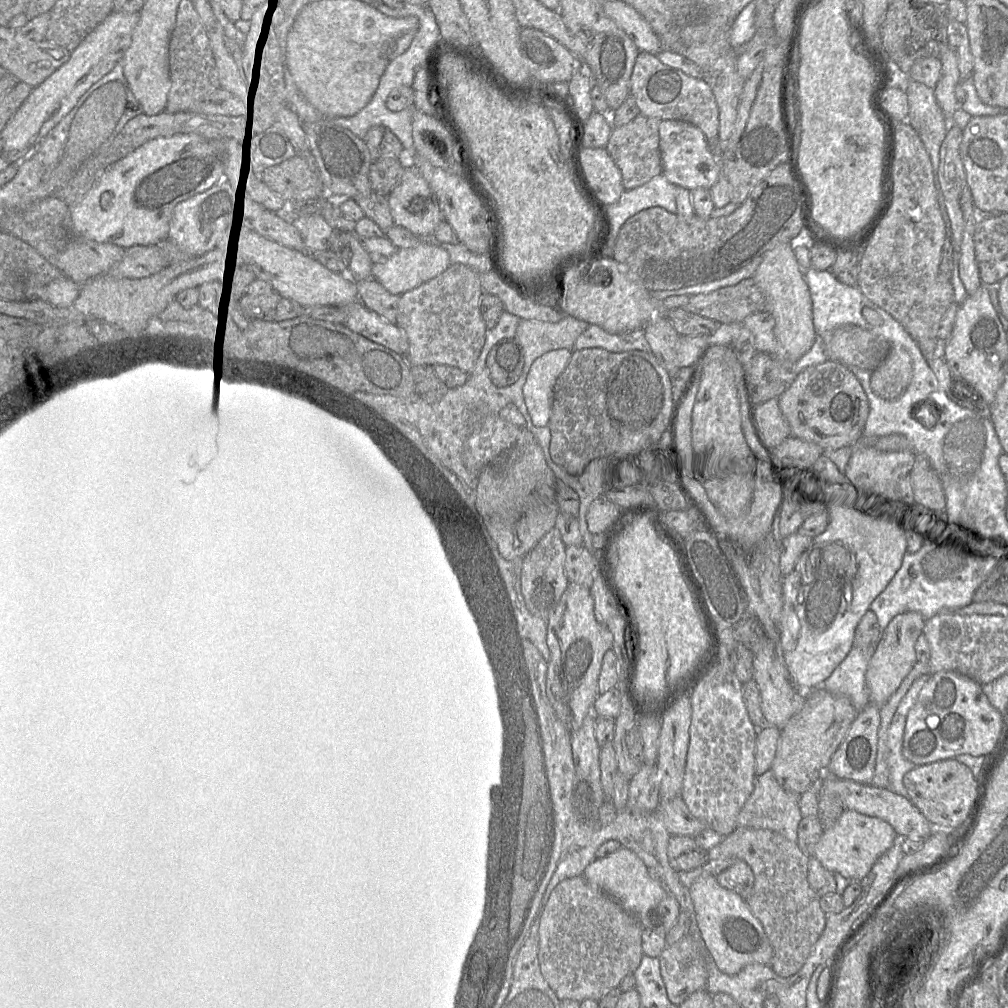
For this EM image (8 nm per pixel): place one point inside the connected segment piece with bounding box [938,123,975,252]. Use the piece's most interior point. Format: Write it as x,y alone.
958,200

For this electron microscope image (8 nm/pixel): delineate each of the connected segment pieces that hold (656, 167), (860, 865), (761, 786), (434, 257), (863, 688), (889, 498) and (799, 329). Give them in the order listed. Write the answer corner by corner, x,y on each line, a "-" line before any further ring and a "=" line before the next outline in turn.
639,114
629,123
613,127
606,149
621,170
625,190
642,186
663,173
659,147
659,124
659,119
=
844,809
836,823
823,831
815,846
813,857
830,872
859,882
878,858
892,846
896,835
892,826
880,818
=
772,770
754,777
754,790
736,819
736,827
750,827
775,831
792,842
797,842
798,825
802,819
798,806
800,794
790,793
777,782
=
423,239
413,248
398,249
386,262
374,264
372,278
378,280
390,293
403,295
444,273
450,265
450,255
445,249
=
852,646
845,659
823,683
823,688
829,692
848,698
857,712
870,703
866,671
874,651
875,647
=
860,439
852,446
853,451
845,466
845,475
858,499
865,504
890,510
901,517
907,516
909,508
900,493
900,482
911,472
915,451
883,452
872,445
861,445
=
782,243
763,254
762,261
752,277
766,296
766,311
771,313
775,320
774,334
778,342
778,351
768,353
772,355
772,360
768,365
767,379
791,384
796,377
795,362
816,341
812,298
805,275
791,245

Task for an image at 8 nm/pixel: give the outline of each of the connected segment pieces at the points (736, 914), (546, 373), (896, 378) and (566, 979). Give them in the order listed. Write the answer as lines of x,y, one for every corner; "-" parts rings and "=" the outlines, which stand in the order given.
704,870
688,889
704,946
721,972
734,975
747,965
770,963
773,956
772,946
746,900
721,887
708,870
=
564,348
552,350
537,358
531,366
523,395
528,412
537,427
549,424
554,385
566,369
572,353
572,350
=
891,345
883,362
871,372
873,392
886,400
899,398
908,387
913,375
912,360
899,345
=
583,876
560,882
552,891
539,926
538,959
541,973
562,1001
599,1001
613,989
618,988
627,975
633,975
643,957
641,934
643,927
638,918
608,894
591,885

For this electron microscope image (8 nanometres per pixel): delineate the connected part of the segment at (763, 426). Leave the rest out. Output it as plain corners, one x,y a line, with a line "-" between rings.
777,397
757,405
756,423
767,447
776,446
791,434

